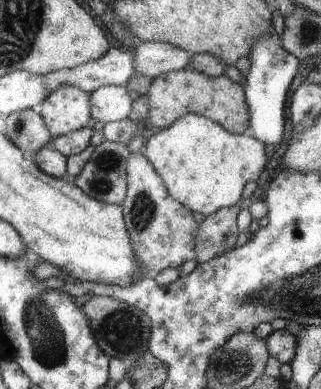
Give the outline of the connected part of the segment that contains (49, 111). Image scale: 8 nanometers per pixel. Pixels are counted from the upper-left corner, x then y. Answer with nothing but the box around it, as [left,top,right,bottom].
[38,84,91,138]

